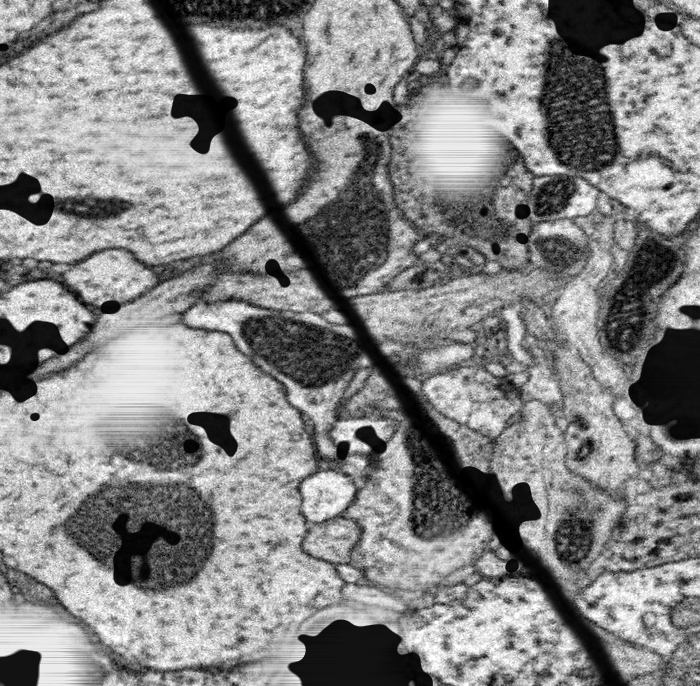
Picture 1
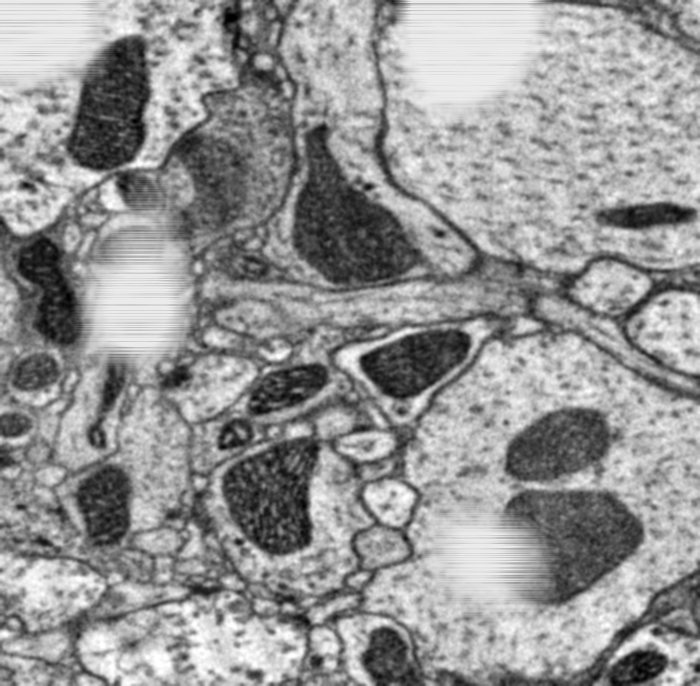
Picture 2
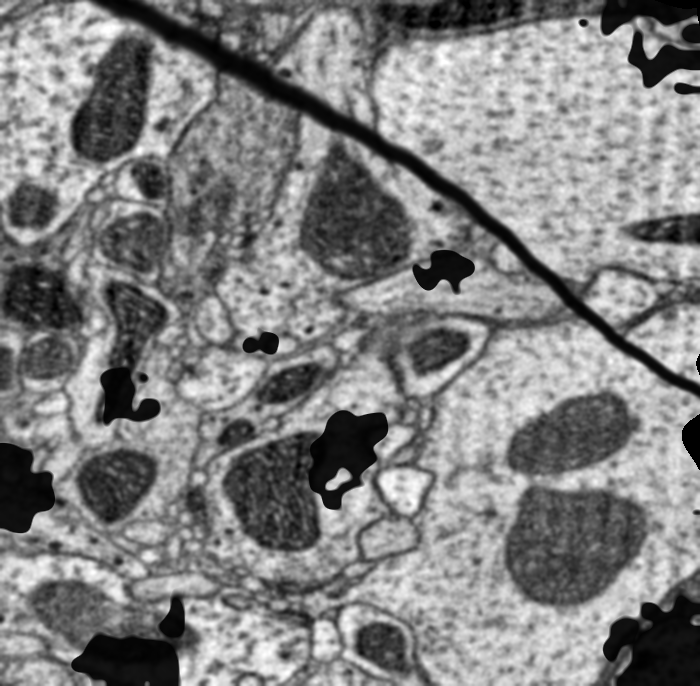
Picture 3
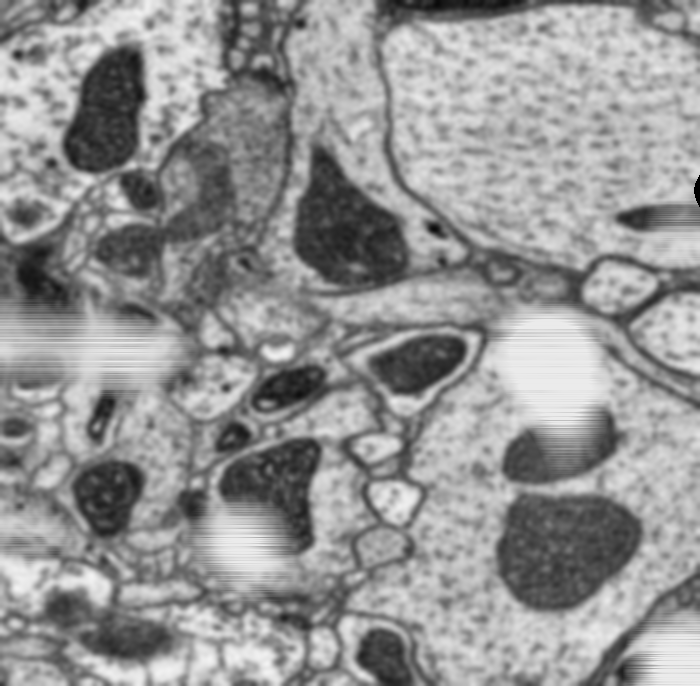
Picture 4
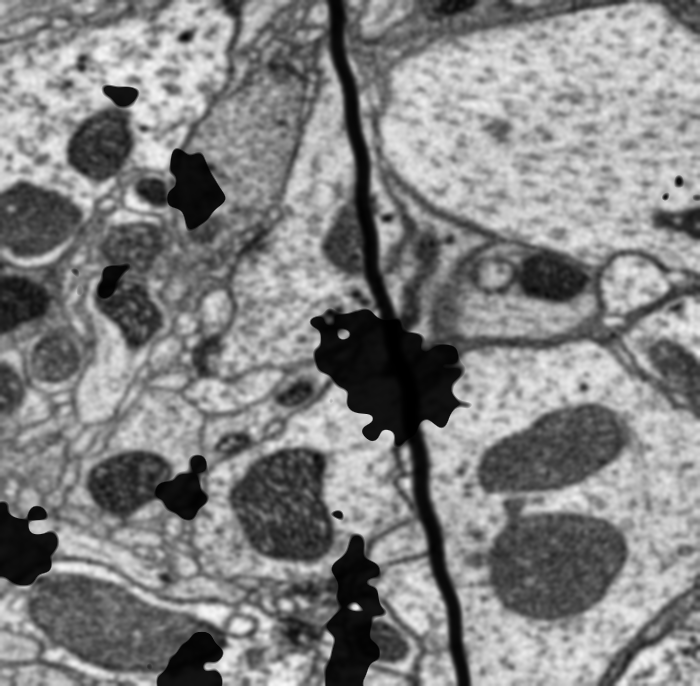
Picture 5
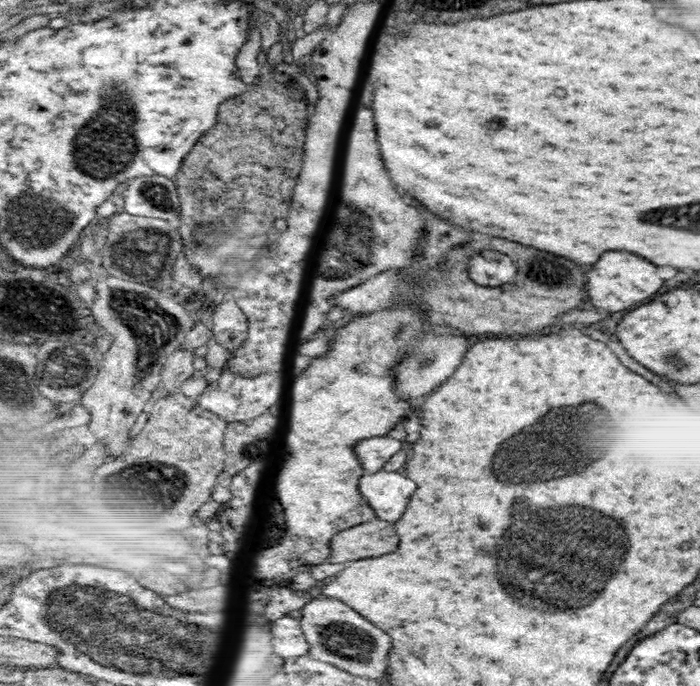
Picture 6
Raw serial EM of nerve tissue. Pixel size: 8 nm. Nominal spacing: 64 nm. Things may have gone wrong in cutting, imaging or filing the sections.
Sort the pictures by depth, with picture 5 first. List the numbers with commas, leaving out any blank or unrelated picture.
5, 6, 3, 4, 2, 1

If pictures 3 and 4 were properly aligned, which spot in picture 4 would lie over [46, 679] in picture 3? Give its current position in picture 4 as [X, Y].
[44, 682]

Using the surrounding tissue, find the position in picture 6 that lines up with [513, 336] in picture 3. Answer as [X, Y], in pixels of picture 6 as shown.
[492, 347]

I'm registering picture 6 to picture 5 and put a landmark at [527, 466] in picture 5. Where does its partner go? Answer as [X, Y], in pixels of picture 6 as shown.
[533, 461]

